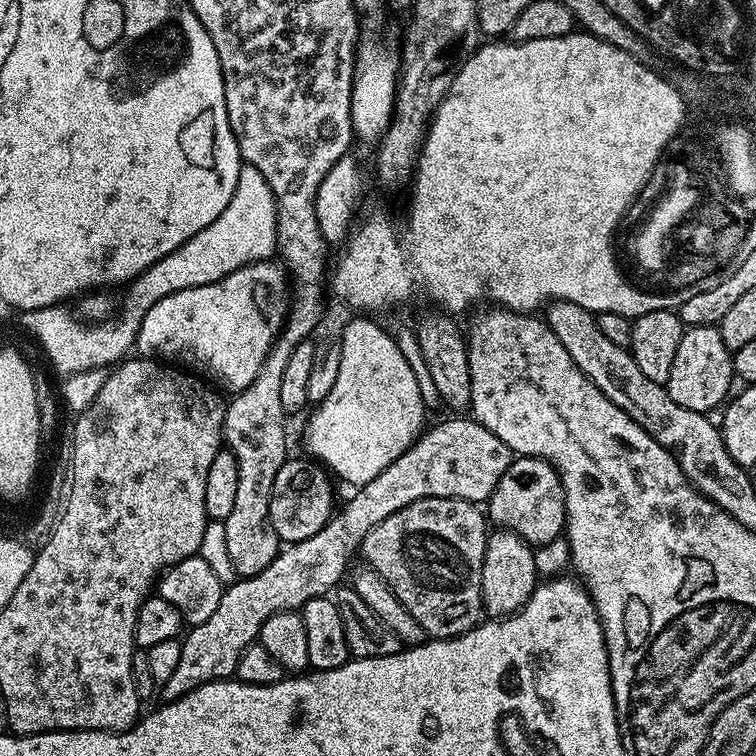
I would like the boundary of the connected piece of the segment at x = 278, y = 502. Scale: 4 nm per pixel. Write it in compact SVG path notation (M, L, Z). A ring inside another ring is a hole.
M285 460L278 470L278 478L274 478L274 490L268 500L270 518L274 530L284 542L305 540L318 534L318 530L322 530L322 526L326 526L334 515L331 484L333 481L319 463L308 460Z

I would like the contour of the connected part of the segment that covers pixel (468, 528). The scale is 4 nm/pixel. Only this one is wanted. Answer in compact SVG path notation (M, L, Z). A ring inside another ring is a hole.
M422 498L390 514L390 518L378 522L378 526L366 534L362 560L369 568L382 574L382 578L386 578L392 593L400 599L402 606L406 606L406 610L410 610L410 614L414 614L414 618L418 618L429 637L461 636L482 620L482 562L489 535L485 513L469 500Z

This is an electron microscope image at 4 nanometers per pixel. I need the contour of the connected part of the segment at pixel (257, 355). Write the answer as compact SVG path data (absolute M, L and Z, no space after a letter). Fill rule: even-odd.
M271 259L260 260L257 264L234 270L224 280L206 286L177 288L166 298L154 302L154 306L141 315L140 329L134 341L135 351L140 351L137 353L144 358L155 354L161 361L183 366L209 381L221 380L226 387L232 388L233 393L246 390L246 386L258 378L258 370L262 370L262 362L266 362L286 319L285 309L276 305L276 288L289 287L290 277L279 263L272 263Z

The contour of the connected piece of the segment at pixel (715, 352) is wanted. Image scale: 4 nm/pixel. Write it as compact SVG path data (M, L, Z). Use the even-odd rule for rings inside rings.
M711 324L685 327L682 342L678 342L678 351L674 354L674 366L670 366L666 385L670 398L674 398L678 406L686 406L686 410L708 414L719 409L729 399L728 387L734 381L732 357L733 353L722 342L719 327Z

